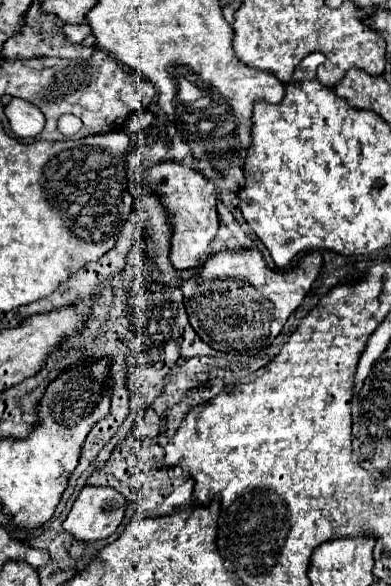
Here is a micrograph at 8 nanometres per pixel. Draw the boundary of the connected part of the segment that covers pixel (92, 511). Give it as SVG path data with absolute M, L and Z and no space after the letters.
M84 486L64 520L64 530L78 540L100 540L116 532L126 498L110 486Z

